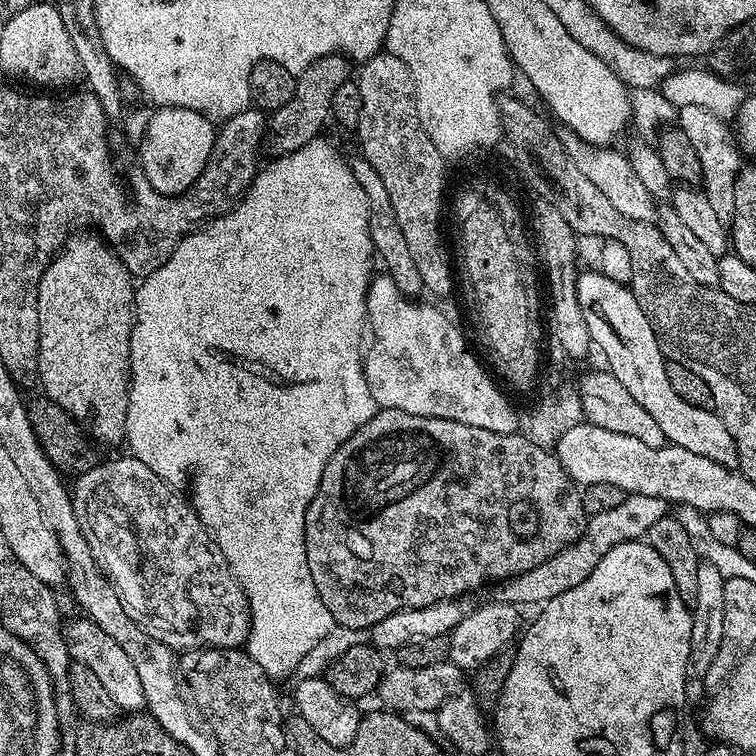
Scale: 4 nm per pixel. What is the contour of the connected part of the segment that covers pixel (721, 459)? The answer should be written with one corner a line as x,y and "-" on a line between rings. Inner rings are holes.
592,270
592,272
581,271
577,275
576,289
578,290
578,306
582,306
582,318
586,318
586,330
590,330
593,345
604,351
604,360
608,363
605,364
607,371
612,372
614,378
618,378
618,382
622,382
622,386
626,386
626,390
630,390
634,402
638,402
638,406
642,406
642,410
646,410
646,414
650,414
650,418
654,418
654,422
658,422
665,441
682,446
694,454
702,454
702,458
710,458
722,466
735,469
738,457
734,438
730,438
730,430
726,430
722,418
715,410
690,406
690,402
678,398
678,394
674,394
674,390
670,390
670,378
666,378
664,351
660,349
658,338
654,334
642,306
638,306
638,298
632,293
631,287
628,284
614,282
614,278
606,278
598,270

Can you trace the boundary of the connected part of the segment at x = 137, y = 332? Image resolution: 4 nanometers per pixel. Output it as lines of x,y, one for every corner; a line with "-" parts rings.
324,138
314,139
306,146
299,148
298,151
284,154
284,188
276,188
276,192
272,192
272,188
256,188
256,196
252,196
252,204
242,205
244,208
237,204
231,212
227,212
226,215
220,216
212,223
204,225
199,232
192,232
186,238
182,238
182,242
178,242
174,254
170,254
167,262
162,266
158,266
158,270
154,270
154,274
145,276
139,281
134,292
135,316
132,321
132,337
130,338
130,370
132,375
128,385
128,409
126,410
126,430
124,434
127,451
146,466
150,466
150,470
154,470
154,474
158,474
158,478
162,478
166,483
173,486
188,483
189,493
187,492
187,495
190,497
192,507
196,509
198,518
203,522
205,528
212,533
212,539
216,541
218,550
222,550
222,554
226,558
228,569
234,574
236,581
240,583
240,588
244,591
244,597
248,600
248,613
252,615
252,629
249,630
246,641
248,656
254,658
254,662
258,662
258,666
262,666
262,670
269,678
277,678
276,676
290,675
315,650
316,646
334,631
330,610
326,610
326,606
322,606
322,598
318,598
314,578
310,578
310,562
306,562
304,527
306,526
308,504
314,498
314,494
318,494
318,486
322,482
322,474
326,470
330,458
359,428
366,426
366,422
370,422
370,418
374,418
374,414
378,410
377,402
370,394
370,386
364,377
364,358
362,355
362,341
366,336
366,321
368,318
366,298
368,297
368,286
372,283
374,275
374,269
372,269
374,253
370,230
368,229
366,190
362,190
362,186
358,184
358,178
354,178
351,163
347,159
344,161
340,157
339,150
334,145
327,144

